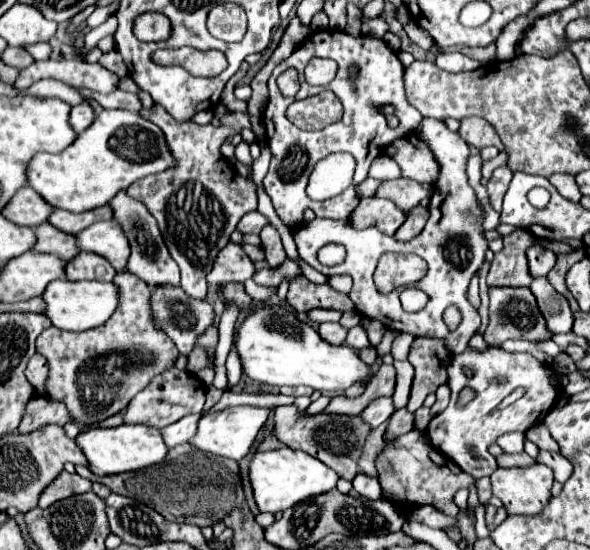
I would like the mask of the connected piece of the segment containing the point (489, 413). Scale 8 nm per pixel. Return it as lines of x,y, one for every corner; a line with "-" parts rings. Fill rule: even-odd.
492,347
484,353
466,349
464,353
454,355
452,363
448,365
448,385
452,389
452,401
426,427
426,435
432,447
476,479
492,475
496,471
496,459
490,455
488,447
504,433
512,433
512,431
526,433
530,427
538,425
542,417
546,417
546,413
550,413
550,409
556,405
560,397
560,385
556,383
554,377
556,377
554,369
538,361
530,353
508,353
500,347
-
464,369
470,369
472,377
466,377
-
498,375
506,377
504,385
494,383
494,377
-
464,387
470,387
476,395
470,403
460,407
458,395
-
516,387
526,387
528,393
516,403
512,403
510,407
498,409
502,399
506,399
-
470,447
476,449
476,457
470,453

